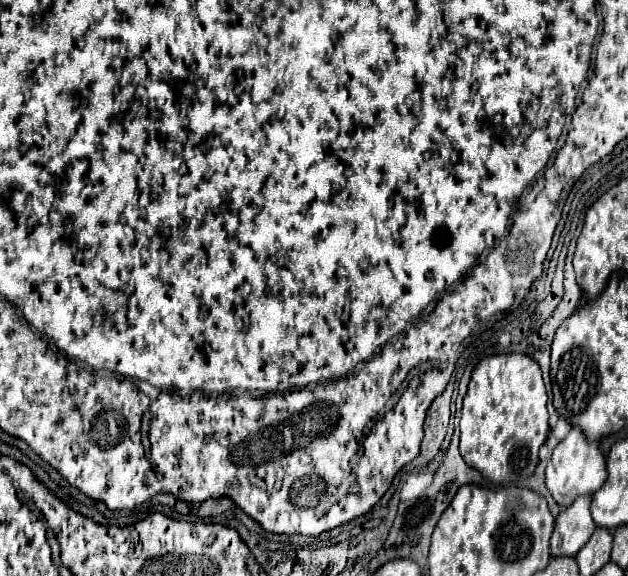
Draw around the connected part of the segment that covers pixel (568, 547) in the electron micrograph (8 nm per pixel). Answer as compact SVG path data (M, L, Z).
M590 495L578 497L570 507L562 509L562 513L556 519L556 527L550 539L550 551L552 557L574 557L590 539L596 525L590 515Z

